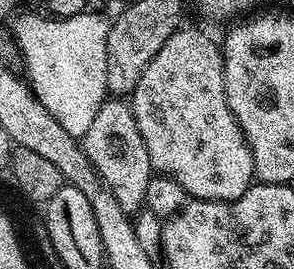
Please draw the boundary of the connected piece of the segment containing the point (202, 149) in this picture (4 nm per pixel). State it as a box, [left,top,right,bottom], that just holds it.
[129,27,255,200]

